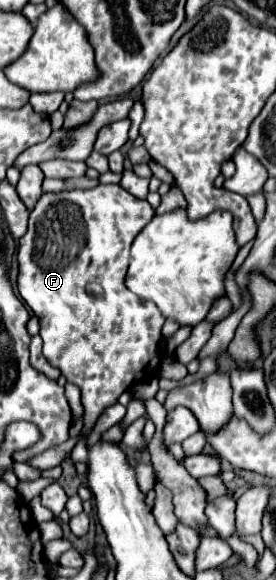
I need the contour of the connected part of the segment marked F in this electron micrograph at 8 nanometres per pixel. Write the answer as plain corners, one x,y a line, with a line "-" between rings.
120,185
44,193
30,213
28,231
18,239
18,293
40,319
44,357
62,371
68,383
78,385
82,391
86,409
82,433
88,433
102,411
108,405
114,405
132,383
152,379
160,369
162,325
166,319
152,301
140,299
124,285
130,265
130,245
152,215
154,209
148,201
128,195

